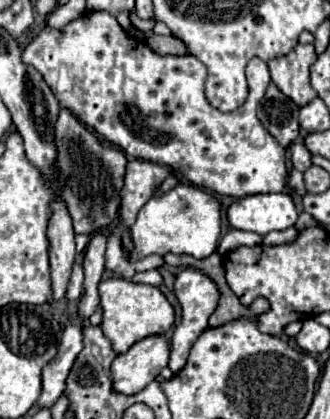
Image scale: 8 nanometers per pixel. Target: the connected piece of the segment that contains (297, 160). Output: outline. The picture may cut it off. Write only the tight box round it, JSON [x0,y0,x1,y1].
[290,142,312,172]

